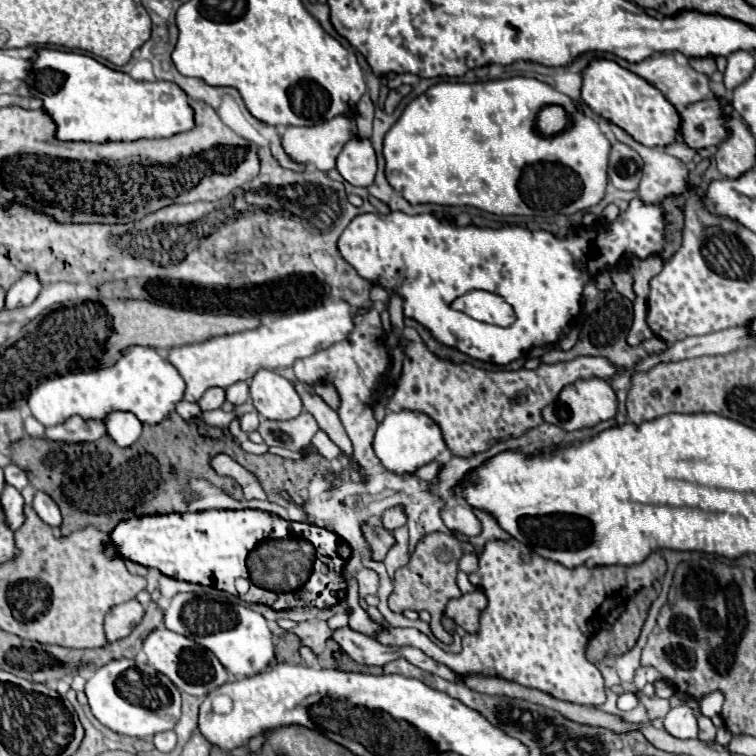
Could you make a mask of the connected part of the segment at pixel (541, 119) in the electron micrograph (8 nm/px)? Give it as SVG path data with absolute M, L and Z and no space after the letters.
M546 106L540 114L538 114L538 120L536 120L536 130L540 134L546 134L546 136L552 136L552 134L558 134L562 132L566 126L568 126L568 114L564 112L564 108L560 106Z

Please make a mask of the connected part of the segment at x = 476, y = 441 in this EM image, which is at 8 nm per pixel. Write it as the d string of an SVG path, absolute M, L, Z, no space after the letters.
M410 326L404 328L402 338L408 340L404 346L402 380L388 402L388 410L400 412L408 408L432 416L432 420L440 424L444 440L456 456L482 452L496 440L504 440L512 434L518 436L542 424L540 412L544 404L550 404L566 384L592 376L608 380L616 374L616 368L602 356L580 356L570 362L540 364L534 370L482 370L472 364L454 364L436 356Z

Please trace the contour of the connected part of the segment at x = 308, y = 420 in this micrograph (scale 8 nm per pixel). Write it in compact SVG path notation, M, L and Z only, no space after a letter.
M300 412L292 420L274 422L260 418L260 428L264 442L268 446L284 446L290 450L300 450L306 444L310 444L312 436L318 432L318 424L310 412Z

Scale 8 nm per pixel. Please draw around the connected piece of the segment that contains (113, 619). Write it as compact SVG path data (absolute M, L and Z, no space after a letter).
M128 600L124 604L114 606L104 620L106 640L116 642L128 636L128 632L132 632L132 628L142 620L142 616L144 616L144 608L140 606L138 600Z

